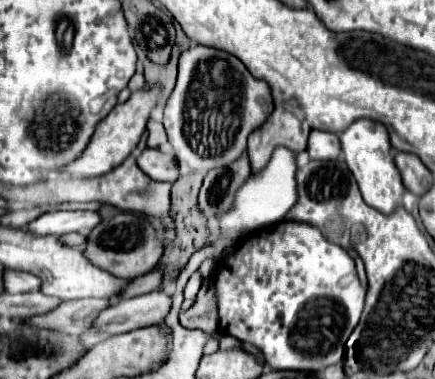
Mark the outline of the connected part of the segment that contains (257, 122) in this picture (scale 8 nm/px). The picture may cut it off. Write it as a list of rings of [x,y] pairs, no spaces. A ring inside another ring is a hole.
[[[196,43],[180,55],[178,81],[164,107],[162,123],[168,141],[180,161],[188,163],[192,169],[214,169],[214,167],[228,167],[234,159],[238,159],[246,149],[246,139],[250,131],[260,127],[270,113],[272,113],[272,97],[264,81],[254,79],[250,71],[234,55]]]

